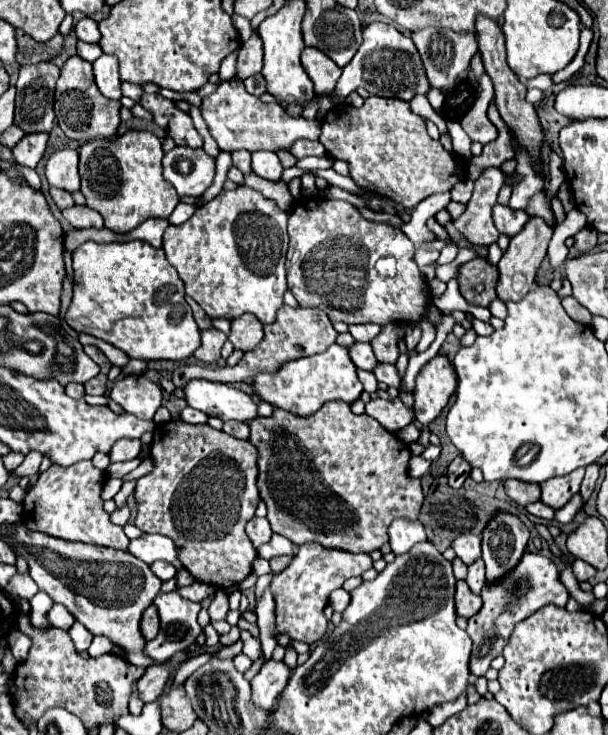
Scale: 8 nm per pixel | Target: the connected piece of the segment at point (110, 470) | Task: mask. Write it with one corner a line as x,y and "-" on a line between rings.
138,458
128,460
128,462
116,462
116,464
112,462
112,464
106,468
106,476
108,476
108,478
122,478
122,476
126,476
128,472
132,472
138,464
140,464

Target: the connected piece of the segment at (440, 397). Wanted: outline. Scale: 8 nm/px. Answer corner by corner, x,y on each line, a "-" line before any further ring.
438,354
436,358
432,358
422,368
422,372
416,378
416,386
414,386
414,400
416,400
416,404
414,404
414,418
418,422
422,422
424,428
426,428
444,410
444,406
448,404
448,400
454,394
454,390
456,390
456,372
454,372
452,364
448,362
448,358

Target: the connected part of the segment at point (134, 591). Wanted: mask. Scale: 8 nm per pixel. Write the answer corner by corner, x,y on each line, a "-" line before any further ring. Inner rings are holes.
22,522
16,524
16,534
6,538
6,544
26,558
38,588
54,602
64,604
68,612
92,634
108,636
112,644
124,652
144,650
146,640
140,634
140,616
152,604
162,586
146,562
124,550
68,542
42,532
32,532

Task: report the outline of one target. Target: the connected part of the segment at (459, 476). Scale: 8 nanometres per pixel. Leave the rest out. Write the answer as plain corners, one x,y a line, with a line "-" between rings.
462,456
454,458
448,468
448,484
452,488
460,488
468,476
470,476
470,464

